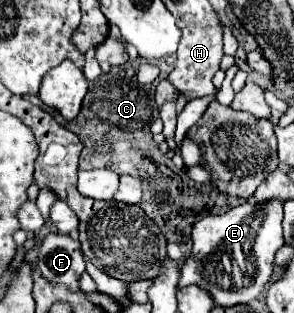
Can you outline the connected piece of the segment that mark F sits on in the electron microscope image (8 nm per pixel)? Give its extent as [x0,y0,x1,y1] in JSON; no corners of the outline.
[38,233,86,291]

